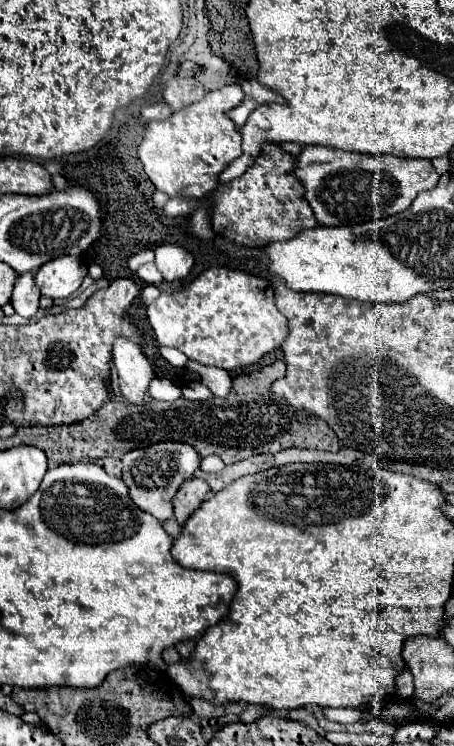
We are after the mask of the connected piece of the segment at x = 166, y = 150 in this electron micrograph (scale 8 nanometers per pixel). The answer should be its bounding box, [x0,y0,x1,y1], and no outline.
[138,85,244,199]

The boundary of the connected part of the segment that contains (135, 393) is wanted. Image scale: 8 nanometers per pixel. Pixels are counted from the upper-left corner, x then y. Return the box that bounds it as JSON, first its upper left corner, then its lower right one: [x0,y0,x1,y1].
[114,337,154,405]

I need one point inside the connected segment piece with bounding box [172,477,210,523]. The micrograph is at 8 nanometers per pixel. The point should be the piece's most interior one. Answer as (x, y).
(190, 496)

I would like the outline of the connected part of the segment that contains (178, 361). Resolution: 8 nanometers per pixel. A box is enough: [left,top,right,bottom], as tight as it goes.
[160,345,188,369]

